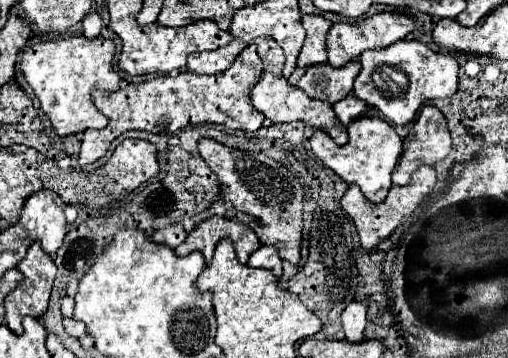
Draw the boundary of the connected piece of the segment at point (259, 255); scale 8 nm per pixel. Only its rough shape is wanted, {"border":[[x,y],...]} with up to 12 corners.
{"border":[[261,246],[247,264],[281,276],[281,258],[273,246]]}

